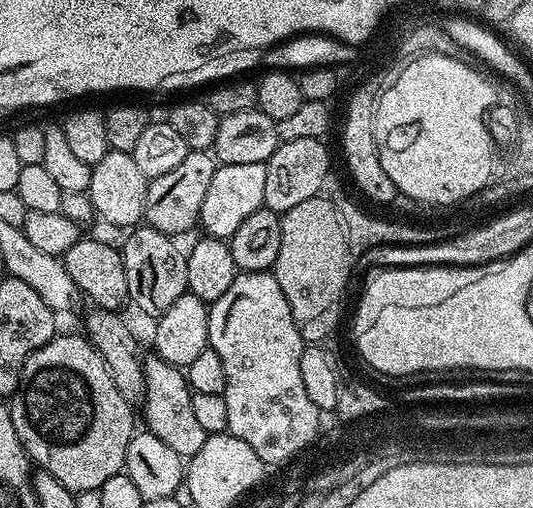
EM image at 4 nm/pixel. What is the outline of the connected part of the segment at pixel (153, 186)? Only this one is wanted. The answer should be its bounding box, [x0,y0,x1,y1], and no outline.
[143,151,217,235]

